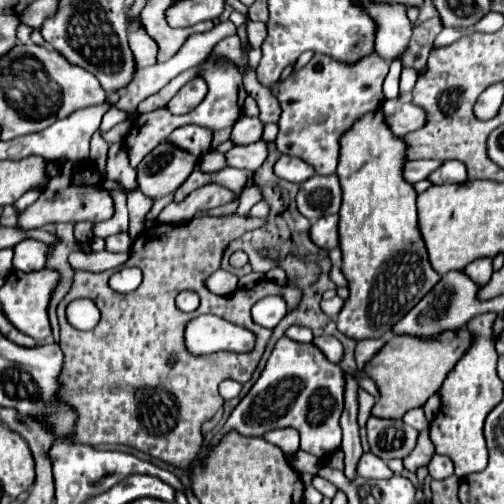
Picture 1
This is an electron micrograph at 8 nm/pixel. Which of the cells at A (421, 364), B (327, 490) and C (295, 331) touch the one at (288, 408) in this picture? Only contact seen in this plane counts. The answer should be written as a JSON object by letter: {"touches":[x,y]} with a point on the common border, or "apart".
{"A":"apart","B":"apart","C":{"touches":[297,340]}}

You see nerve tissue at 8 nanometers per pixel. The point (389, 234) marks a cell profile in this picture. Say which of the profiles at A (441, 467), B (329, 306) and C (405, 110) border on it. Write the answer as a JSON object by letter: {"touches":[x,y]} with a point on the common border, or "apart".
{"A":"apart","B":{"touches":[340,308]},"C":{"touches":[387,125]}}

